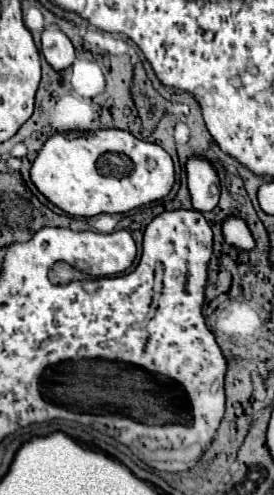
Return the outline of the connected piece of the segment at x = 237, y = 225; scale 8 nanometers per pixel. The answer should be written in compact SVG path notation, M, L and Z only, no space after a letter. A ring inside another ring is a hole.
M229 214L225 220L223 220L223 238L227 244L231 244L233 248L237 250L243 250L243 252L249 252L255 248L255 238L247 226L247 222L235 214Z

